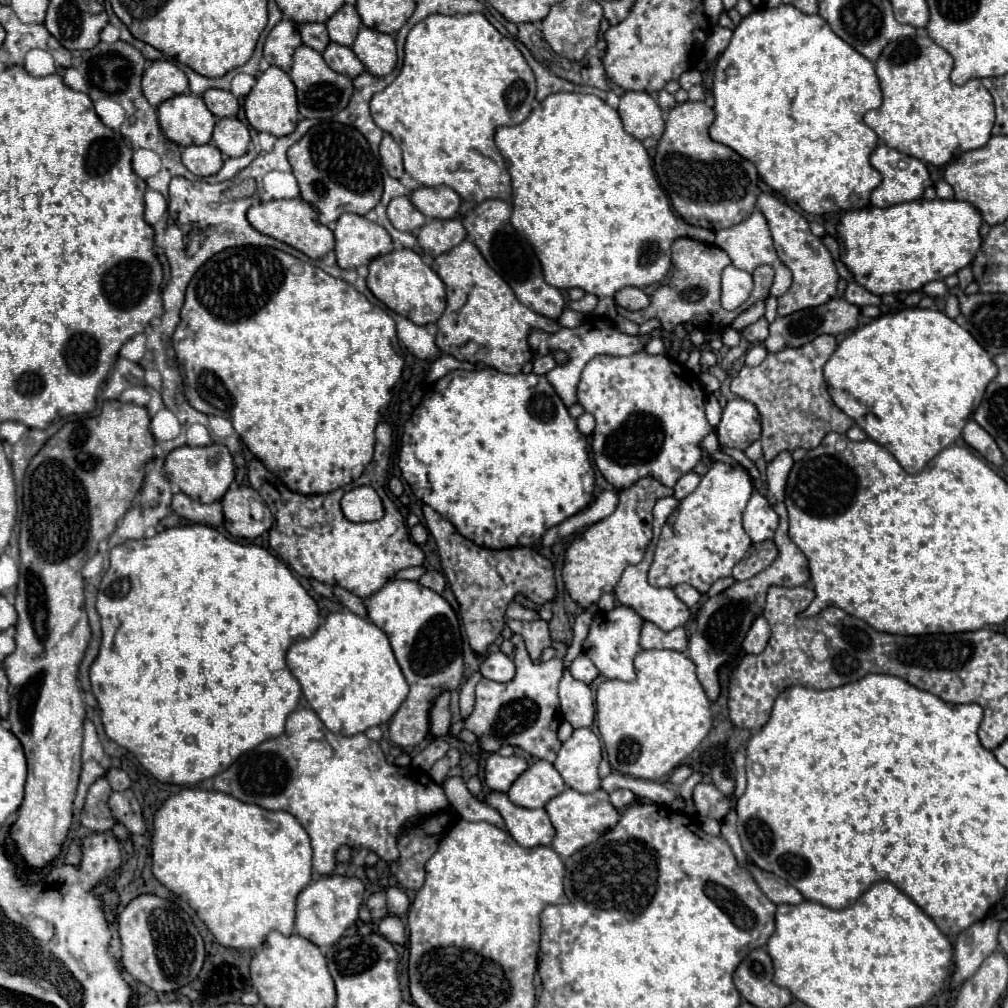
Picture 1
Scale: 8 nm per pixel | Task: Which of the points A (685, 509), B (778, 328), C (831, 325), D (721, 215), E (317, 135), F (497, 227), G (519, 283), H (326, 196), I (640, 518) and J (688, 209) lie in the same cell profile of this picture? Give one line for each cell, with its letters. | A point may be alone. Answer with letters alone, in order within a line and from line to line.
A
B C
D J
E H
F G
I

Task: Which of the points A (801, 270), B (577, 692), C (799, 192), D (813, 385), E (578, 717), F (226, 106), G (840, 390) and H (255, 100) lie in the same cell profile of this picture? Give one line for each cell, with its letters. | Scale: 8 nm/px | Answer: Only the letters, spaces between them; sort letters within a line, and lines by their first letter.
A
B E
C
D
F
G
H

